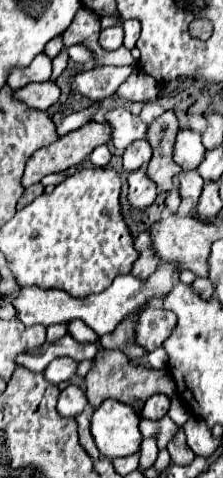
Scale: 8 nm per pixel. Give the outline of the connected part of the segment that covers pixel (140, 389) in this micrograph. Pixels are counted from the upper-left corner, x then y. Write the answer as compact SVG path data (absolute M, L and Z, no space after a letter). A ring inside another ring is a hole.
M119 349L97 353L95 365L85 375L85 395L87 395L89 405L93 409L97 409L101 405L101 401L105 401L105 399L115 399L115 401L121 401L121 403L131 405L141 415L143 403L151 395L157 395L157 393L163 393L167 397L175 397L177 387L175 387L175 381L171 379L171 375L165 373L165 371L157 371L157 369L149 369L149 367L143 367L143 365L133 363Z

